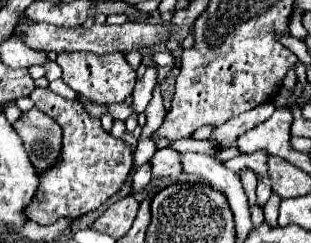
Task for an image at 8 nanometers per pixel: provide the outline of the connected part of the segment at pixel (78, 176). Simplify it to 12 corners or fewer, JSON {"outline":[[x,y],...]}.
{"outline":[[29,97],[63,147],[25,217],[53,225],[103,205],[127,181],[131,145],[77,99]]}

